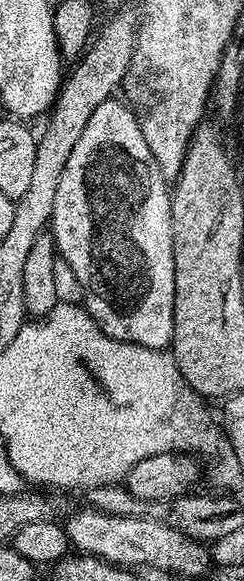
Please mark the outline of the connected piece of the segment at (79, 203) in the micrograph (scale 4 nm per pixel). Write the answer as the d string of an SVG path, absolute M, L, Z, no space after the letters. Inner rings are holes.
M112 97L104 101L101 105L97 105L97 109L93 109L93 117L89 117L89 125L85 125L85 133L81 133L81 138L77 141L77 145L73 145L73 153L69 153L69 161L65 161L65 173L61 173L61 185L57 185L57 197L53 201L53 213L51 214L51 222L49 224L50 234L55 237L56 252L67 262L69 267L77 273L77 279L81 281L83 286L83 294L85 296L85 306L87 312L99 323L99 328L107 334L111 339L120 339L122 342L129 342L133 345L147 346L151 350L164 350L170 348L171 338L175 335L175 262L173 261L173 217L171 216L171 197L172 188L169 186L169 180L161 173L161 169L153 153L149 151L149 145L145 143L145 137L141 133L141 125L137 121L137 117L131 112L131 108L126 102L120 101L118 98Z

